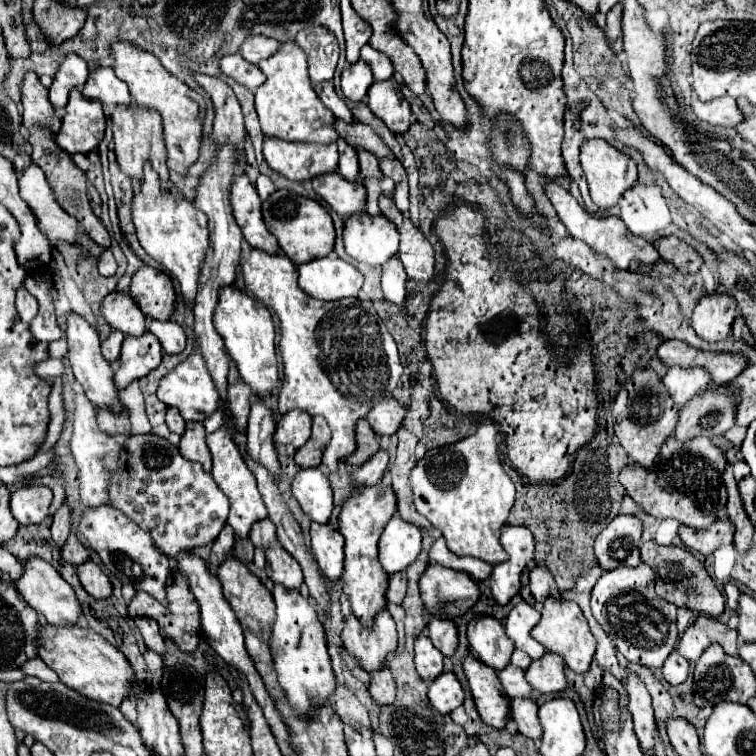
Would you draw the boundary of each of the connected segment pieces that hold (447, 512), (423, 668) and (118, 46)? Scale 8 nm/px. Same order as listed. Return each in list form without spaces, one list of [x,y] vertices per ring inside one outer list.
[[[480,426],[476,434],[464,440],[428,450],[412,468],[410,486],[416,510],[442,532],[450,552],[458,556],[476,556],[492,566],[506,560],[498,538],[514,506],[516,488],[502,468],[498,430],[494,426]]]
[[[418,636],[416,642],[414,642],[414,652],[416,652],[416,672],[420,674],[420,678],[424,682],[432,682],[436,676],[442,674],[442,654],[440,650],[436,650],[430,642],[428,636]]]
[[[114,42],[110,44],[110,54],[114,56],[114,72],[120,80],[124,80],[130,88],[130,94],[134,98],[136,106],[156,110],[162,116],[162,126],[164,126],[164,142],[166,142],[166,152],[168,152],[168,170],[186,174],[188,166],[198,158],[198,148],[200,148],[200,136],[202,136],[202,120],[198,118],[200,106],[204,108],[204,98],[196,94],[192,88],[188,88],[184,82],[180,82],[176,76],[172,76],[160,60],[138,48],[132,46],[130,42]]]

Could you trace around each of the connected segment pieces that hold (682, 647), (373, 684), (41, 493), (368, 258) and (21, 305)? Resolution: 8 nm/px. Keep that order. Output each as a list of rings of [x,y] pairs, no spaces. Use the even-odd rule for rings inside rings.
[[[698,616],[696,622],[682,634],[680,642],[678,642],[678,654],[682,654],[688,662],[696,662],[700,658],[700,654],[710,646],[710,644],[720,644],[724,648],[726,654],[734,656],[736,650],[736,630],[730,630],[726,624],[714,620],[714,618],[706,618],[706,616]]]
[[[382,666],[380,670],[372,672],[368,690],[370,690],[372,698],[376,700],[376,704],[380,704],[380,706],[386,706],[386,704],[394,702],[396,682],[394,682],[394,676],[392,676],[392,672],[390,672],[388,666]]]
[[[20,486],[10,496],[10,508],[20,524],[40,524],[48,516],[52,490],[46,486]]]
[[[366,212],[354,214],[354,218],[348,218],[344,222],[344,248],[346,254],[350,254],[354,260],[372,268],[382,268],[398,252],[398,230],[382,216],[372,218]]]
[[[24,286],[16,294],[16,310],[24,324],[30,324],[34,320],[34,316],[38,314],[38,302],[32,294],[28,294],[28,290]]]

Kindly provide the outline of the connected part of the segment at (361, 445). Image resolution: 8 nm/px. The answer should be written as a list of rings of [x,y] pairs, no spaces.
[[[362,418],[356,424],[356,450],[354,454],[346,456],[344,462],[350,466],[362,466],[362,462],[366,462],[366,458],[370,458],[378,448],[380,448],[380,436]]]

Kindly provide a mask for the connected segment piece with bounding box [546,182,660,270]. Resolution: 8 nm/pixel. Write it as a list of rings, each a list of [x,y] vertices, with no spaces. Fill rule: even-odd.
[[[546,184],[546,194],[550,198],[550,202],[554,204],[556,212],[558,212],[558,218],[562,220],[562,224],[566,226],[566,230],[570,232],[572,238],[576,240],[582,240],[586,242],[596,254],[602,254],[602,256],[608,256],[614,264],[614,268],[618,270],[628,270],[630,262],[644,262],[648,266],[656,264],[658,262],[658,252],[654,250],[652,244],[648,244],[644,238],[634,238],[630,234],[630,230],[626,230],[624,222],[616,216],[610,216],[610,218],[594,218],[590,216],[576,200],[572,194],[568,194],[562,186],[558,184]]]

